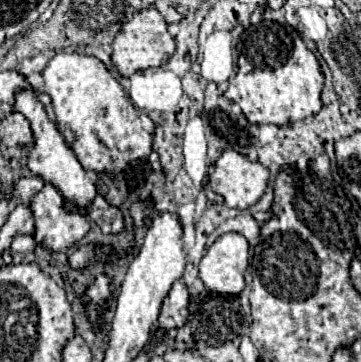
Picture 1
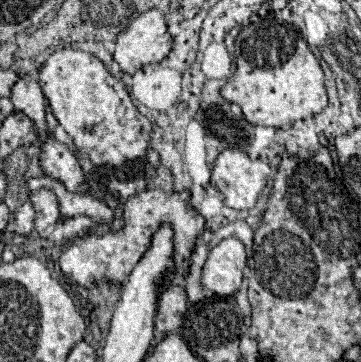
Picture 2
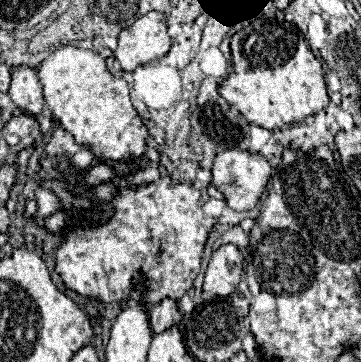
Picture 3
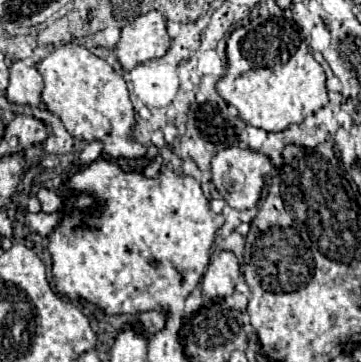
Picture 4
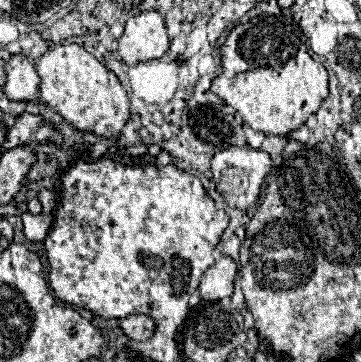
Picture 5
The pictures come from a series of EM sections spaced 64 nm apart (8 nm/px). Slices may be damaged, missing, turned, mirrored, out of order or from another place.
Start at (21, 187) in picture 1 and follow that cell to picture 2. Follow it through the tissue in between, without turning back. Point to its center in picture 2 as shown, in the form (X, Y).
(72, 204)

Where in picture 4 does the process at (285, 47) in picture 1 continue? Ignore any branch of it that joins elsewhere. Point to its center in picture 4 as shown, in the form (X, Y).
(273, 81)

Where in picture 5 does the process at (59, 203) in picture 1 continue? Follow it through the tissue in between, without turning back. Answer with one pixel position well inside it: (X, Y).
(48, 198)

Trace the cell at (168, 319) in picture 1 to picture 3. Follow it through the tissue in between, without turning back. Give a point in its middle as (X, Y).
(167, 314)

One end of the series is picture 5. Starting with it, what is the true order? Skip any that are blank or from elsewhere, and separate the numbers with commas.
5, 4, 3, 2, 1

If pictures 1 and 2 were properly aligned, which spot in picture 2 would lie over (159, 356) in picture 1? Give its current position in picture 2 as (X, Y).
(159, 356)

